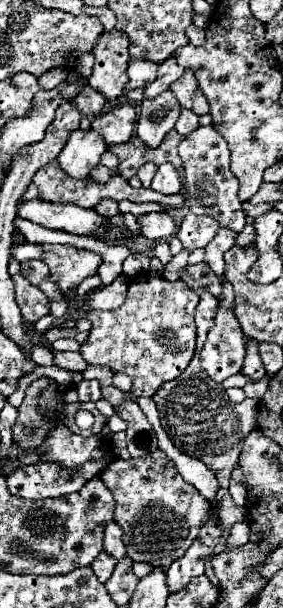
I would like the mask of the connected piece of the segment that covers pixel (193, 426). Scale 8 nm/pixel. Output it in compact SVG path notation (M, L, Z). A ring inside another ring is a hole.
M182 271L180 277L200 295L200 303L196 307L196 327L198 327L196 353L194 353L190 365L184 369L184 373L180 377L176 377L174 381L168 381L166 385L162 385L158 389L158 393L154 393L152 399L154 399L156 407L158 407L162 427L168 433L168 437L172 439L172 443L182 453L204 461L206 467L210 467L218 475L220 489L218 489L218 495L216 495L216 501L214 501L214 505L216 505L214 511L220 517L222 529L228 533L234 523L248 521L246 507L236 507L236 503L232 501L232 497L228 493L228 481L230 481L230 471L234 469L234 465L238 461L238 455L242 451L244 437L250 433L250 429L256 429L258 401L254 401L254 399L244 399L244 403L228 401L228 397L224 395L224 387L216 385L206 375L206 371L202 369L202 365L200 365L200 349L202 349L202 345L206 341L208 329L214 325L218 299L212 293L208 293L204 287L200 287L194 279L190 279L190 275L186 271Z

